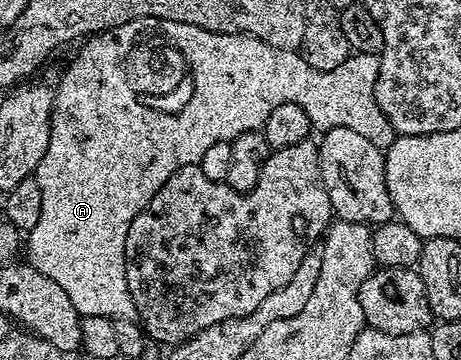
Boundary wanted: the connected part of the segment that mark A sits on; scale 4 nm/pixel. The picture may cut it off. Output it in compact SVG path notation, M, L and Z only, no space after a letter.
M172 21L160 22L159 29L166 37L191 37L191 53L187 53L187 57L191 57L191 65L195 65L195 77L199 77L199 89L195 89L195 101L191 101L191 105L187 105L187 113L179 113L179 117L159 117L159 113L147 113L147 109L139 109L139 105L135 105L135 97L131 97L131 93L127 93L127 85L123 85L123 73L119 73L120 58L123 57L127 45L131 44L131 41L102 41L98 35L86 38L87 58L81 65L81 75L67 75L61 78L59 86L56 84L53 89L55 102L51 108L49 143L45 147L45 155L41 159L41 163L35 168L33 174L37 179L37 187L41 187L41 219L37 219L37 227L33 227L31 232L26 234L25 257L27 253L26 260L29 264L37 271L41 271L41 275L49 275L49 279L53 279L53 283L57 283L57 287L61 287L61 291L65 291L65 295L69 295L69 303L73 303L80 318L109 317L114 322L136 320L133 295L129 295L129 283L125 279L125 235L129 235L129 227L133 223L133 219L137 219L137 215L151 202L153 195L157 195L159 188L178 169L186 165L198 165L201 155L205 155L206 149L213 147L213 143L232 142L242 133L248 133L254 129L262 130L265 119L269 119L269 114L275 108L281 107L281 103L297 103L297 107L301 107L301 111L305 111L305 115L309 115L311 124L316 130L326 131L333 127L349 127L349 131L358 131L360 135L365 135L365 139L369 139L369 143L373 143L384 151L394 143L397 136L395 129L381 111L375 98L379 59L374 52L359 53L359 51L355 51L345 59L345 63L341 63L341 67L333 67L333 71L317 71L317 67L313 67L303 58L302 52L273 47L261 39L250 37L244 33L214 33L205 31L201 27L193 27L189 23L173 23Z

